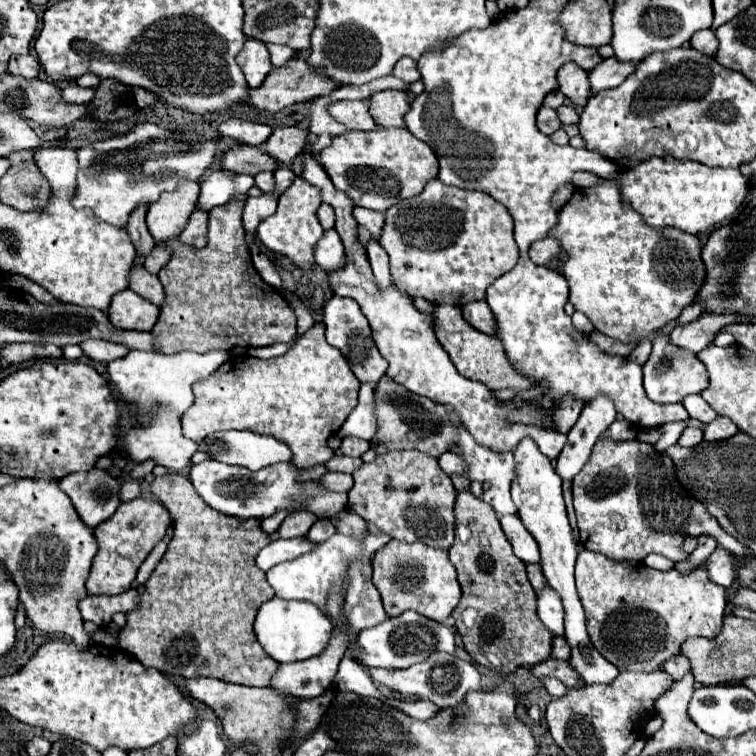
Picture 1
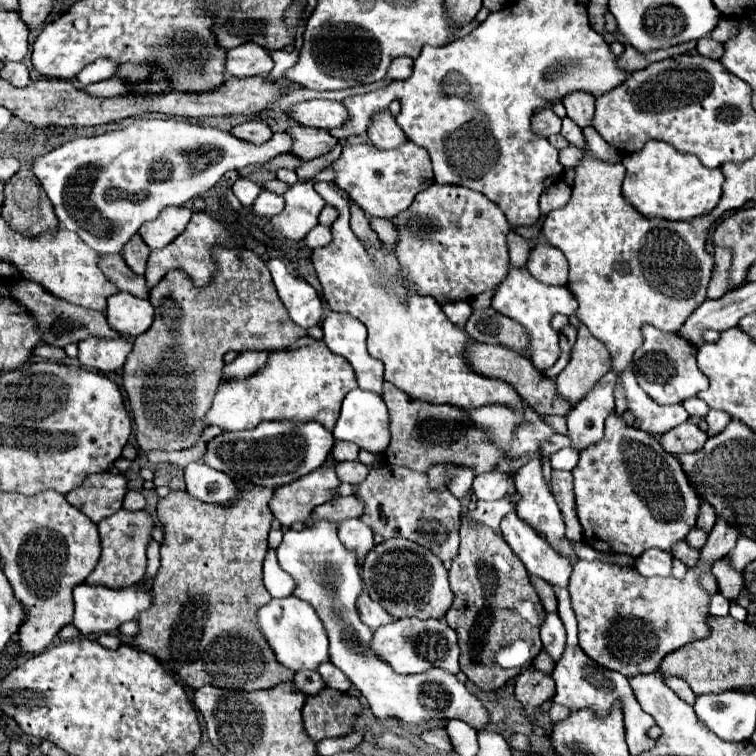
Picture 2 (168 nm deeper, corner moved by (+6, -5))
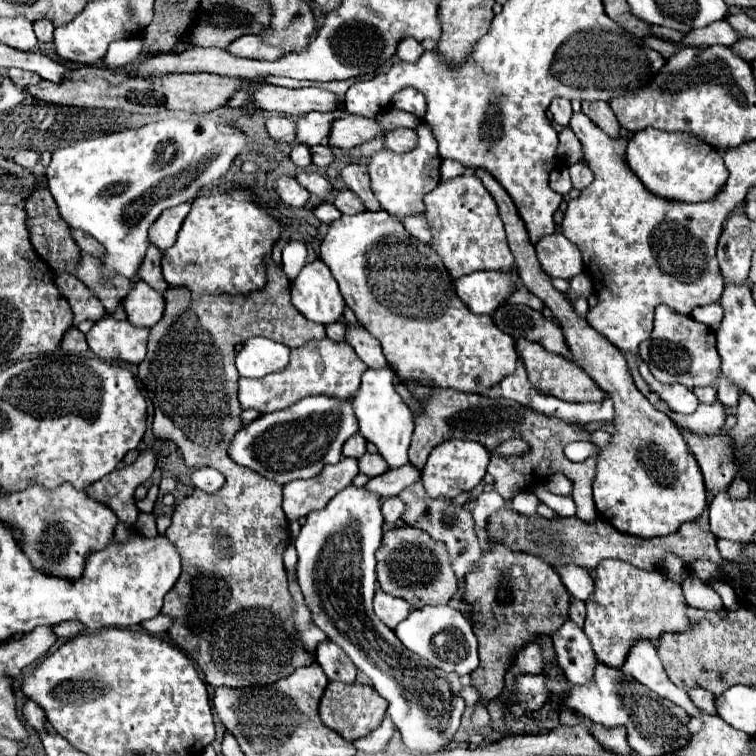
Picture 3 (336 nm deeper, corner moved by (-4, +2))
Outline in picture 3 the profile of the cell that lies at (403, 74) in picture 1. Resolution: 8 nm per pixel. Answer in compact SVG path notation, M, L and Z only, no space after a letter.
M406 39L398 45L396 57L406 63L416 63L422 57L422 53L424 53L424 47L416 39Z

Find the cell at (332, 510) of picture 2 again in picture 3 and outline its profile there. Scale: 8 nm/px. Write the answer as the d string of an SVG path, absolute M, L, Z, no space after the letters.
M408 463L408 465L402 465L402 469L392 469L378 477L372 477L366 483L366 489L370 489L372 493L378 493L378 497L386 499L386 497L398 495L404 487L412 485L418 479L420 479L420 469L416 469L414 465Z

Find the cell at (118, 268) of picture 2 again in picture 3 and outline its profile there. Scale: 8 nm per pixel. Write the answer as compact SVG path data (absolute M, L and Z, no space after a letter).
M72 229L72 237L74 237L74 241L78 243L78 247L82 251L86 251L86 253L90 253L94 257L102 257L102 253L106 253L106 249L102 249L102 243L94 241L94 237L82 233L80 229Z

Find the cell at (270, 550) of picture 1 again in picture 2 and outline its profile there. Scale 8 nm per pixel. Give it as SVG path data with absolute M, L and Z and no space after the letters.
M318 520L316 524L304 524L302 530L284 532L284 540L276 554L280 568L296 580L296 596L306 600L322 620L330 640L330 662L362 692L376 718L396 718L406 724L460 718L464 722L474 722L474 728L484 728L490 722L484 704L470 694L456 676L448 676L448 672L440 672L440 668L404 676L394 672L390 664L372 652L372 630L360 620L356 608L356 600L364 590L358 558L340 542L338 522Z

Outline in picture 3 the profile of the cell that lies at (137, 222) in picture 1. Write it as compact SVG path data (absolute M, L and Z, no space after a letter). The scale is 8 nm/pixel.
M150 243L148 251L146 251L146 257L142 259L142 265L140 265L140 269L138 269L138 277L140 277L142 281L146 281L148 285L152 285L156 291L164 291L164 289L168 287L168 283L166 283L164 277L162 277L160 259L162 259L160 249Z

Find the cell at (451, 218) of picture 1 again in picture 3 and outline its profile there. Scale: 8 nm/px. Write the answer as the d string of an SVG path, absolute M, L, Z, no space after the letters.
M474 173L442 179L436 189L424 195L424 205L424 217L432 227L430 247L434 247L438 257L442 257L452 279L470 275L474 271L498 271L514 267L514 255L508 247L496 201Z

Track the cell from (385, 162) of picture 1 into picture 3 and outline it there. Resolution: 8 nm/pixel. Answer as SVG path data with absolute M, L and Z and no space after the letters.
M420 123L416 133L418 133L418 145L412 151L392 153L388 149L380 149L366 159L370 187L372 187L374 195L378 197L384 211L388 211L392 217L400 217L400 219L406 215L422 213L424 211L422 197L440 183L442 157L438 153L436 139L426 123Z

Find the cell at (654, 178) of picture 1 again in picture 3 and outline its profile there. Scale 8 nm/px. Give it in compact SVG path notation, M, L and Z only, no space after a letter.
M654 127L632 135L632 139L628 141L626 163L650 193L682 203L710 201L722 191L728 181L728 169L724 165L724 159L714 147L698 141L696 137L666 133Z

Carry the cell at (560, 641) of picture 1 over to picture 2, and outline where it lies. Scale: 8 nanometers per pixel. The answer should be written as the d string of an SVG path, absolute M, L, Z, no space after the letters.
M542 650L542 652L534 658L532 668L534 668L534 670L540 670L540 672L544 672L544 674L550 674L550 672L554 670L554 662L552 662L552 658Z

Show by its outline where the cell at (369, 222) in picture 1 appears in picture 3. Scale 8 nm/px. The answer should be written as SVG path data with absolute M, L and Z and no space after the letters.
M410 215L410 217L404 217L400 219L404 229L418 241L430 241L430 225L426 223L426 219L422 215Z

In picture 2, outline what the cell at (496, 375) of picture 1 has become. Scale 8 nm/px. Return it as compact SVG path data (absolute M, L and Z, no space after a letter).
M470 344L468 346L468 362L470 366L488 376L488 378L498 378L498 380L504 380L508 384L512 384L516 388L516 392L522 396L522 400L534 410L538 412L540 416L544 414L554 414L554 416L568 416L568 412L574 408L566 398L562 398L556 390L556 380L554 378L546 378L540 370L536 370L528 358L524 358L522 354L510 350L510 348L504 348L504 346L486 346L486 344Z

